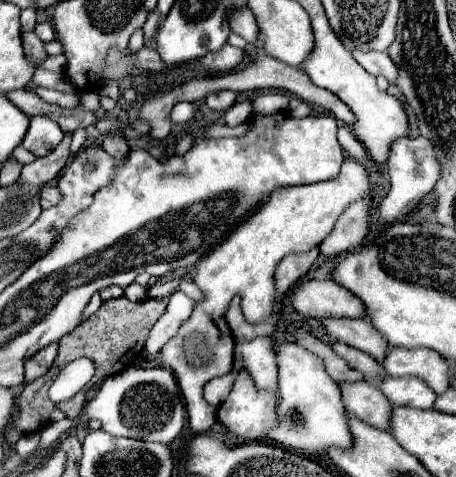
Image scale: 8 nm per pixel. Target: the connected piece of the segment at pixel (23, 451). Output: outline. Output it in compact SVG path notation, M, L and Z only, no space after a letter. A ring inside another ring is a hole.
M34 432L34 434L24 434L24 436L16 442L16 454L20 454L20 456L30 456L30 454L36 450L38 440L40 440L40 436L38 436L36 432Z

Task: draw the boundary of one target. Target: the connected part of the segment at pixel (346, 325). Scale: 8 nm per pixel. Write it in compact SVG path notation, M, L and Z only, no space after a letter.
M320 318L320 324L332 340L364 350L366 354L372 354L378 362L384 360L388 342L364 318Z

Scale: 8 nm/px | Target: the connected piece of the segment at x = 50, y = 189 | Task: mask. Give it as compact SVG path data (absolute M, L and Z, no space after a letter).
M44 186L40 190L40 204L42 204L44 210L46 208L52 208L58 200L60 200L60 192L56 190L56 186Z

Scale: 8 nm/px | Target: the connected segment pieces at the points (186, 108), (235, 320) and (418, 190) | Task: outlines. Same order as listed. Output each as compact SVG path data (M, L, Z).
M180 102L180 104L176 104L174 108L172 108L172 112L170 112L170 122L172 124L184 124L184 122L188 122L188 120L192 120L194 118L194 106L190 104L190 102Z
M236 296L230 302L226 312L226 321L230 330L233 330L232 335L246 338L246 340L252 340L258 336L270 336L276 330L276 320L278 320L278 316L274 314L272 318L268 318L266 322L260 322L260 324L246 322L242 316L242 310L240 310L240 296Z
M420 136L394 140L390 146L390 152L388 152L386 166L388 166L388 176L390 176L390 192L384 198L384 202L376 208L376 214L374 214L374 220L370 222L370 226L392 224L394 220L412 212L424 200L424 196L428 196L434 190L436 178L440 176L432 144L428 142L428 138L420 138Z

